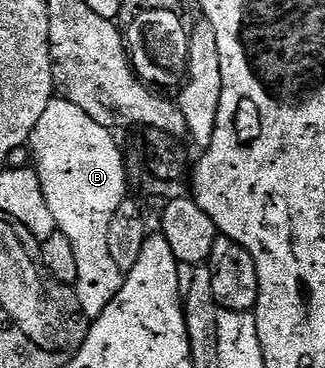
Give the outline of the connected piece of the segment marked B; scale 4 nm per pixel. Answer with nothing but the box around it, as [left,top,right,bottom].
[29,98,129,322]

